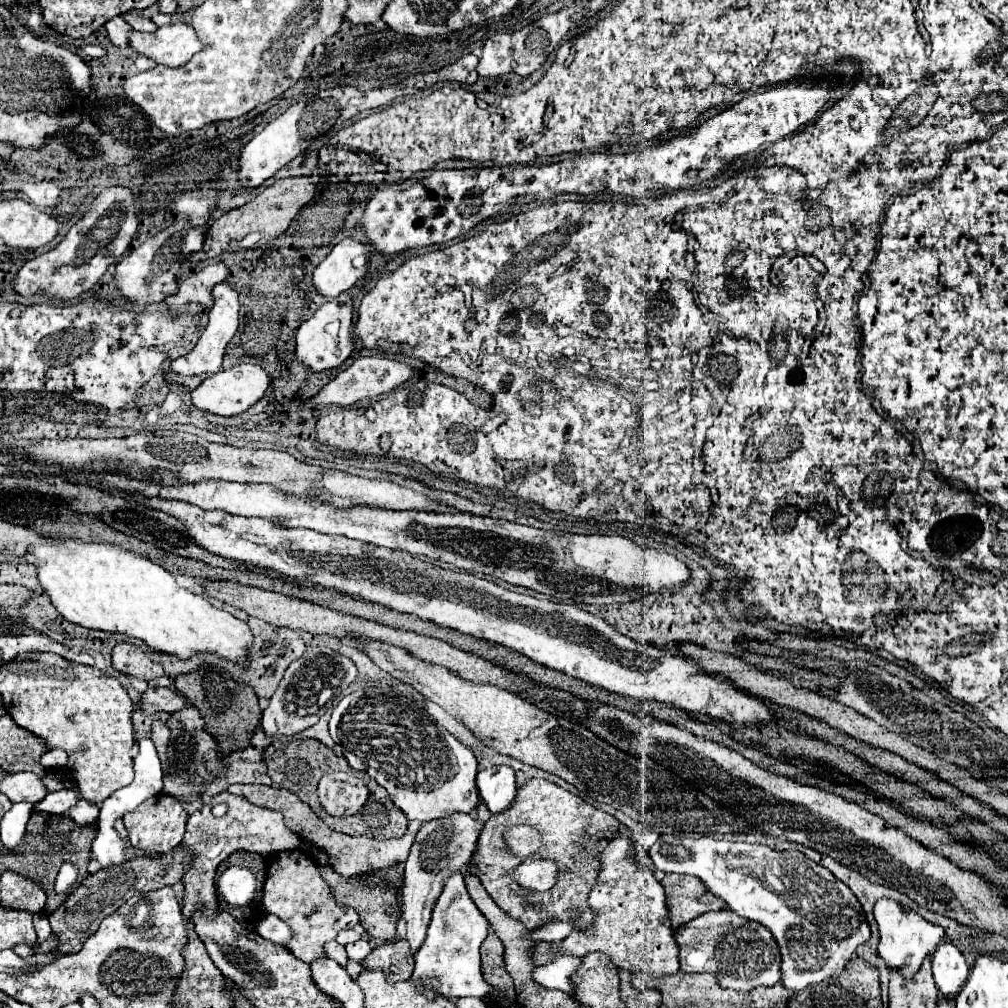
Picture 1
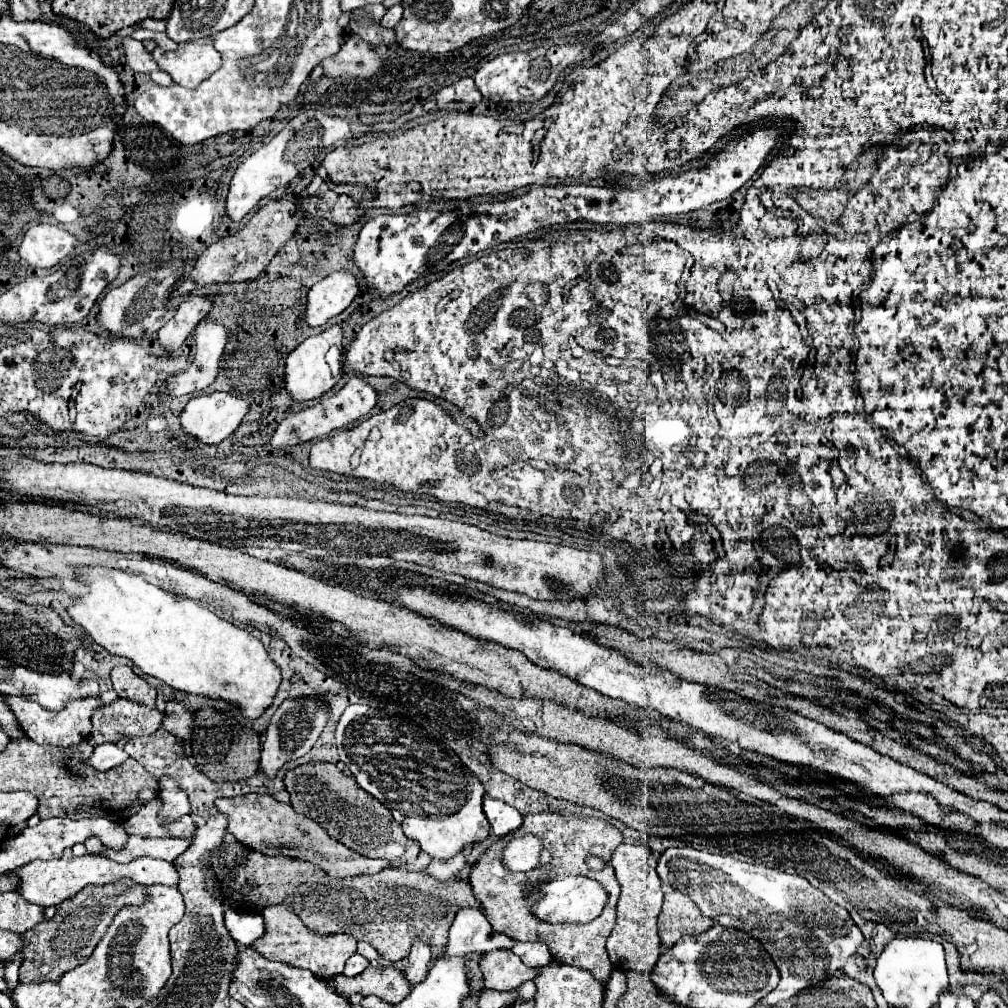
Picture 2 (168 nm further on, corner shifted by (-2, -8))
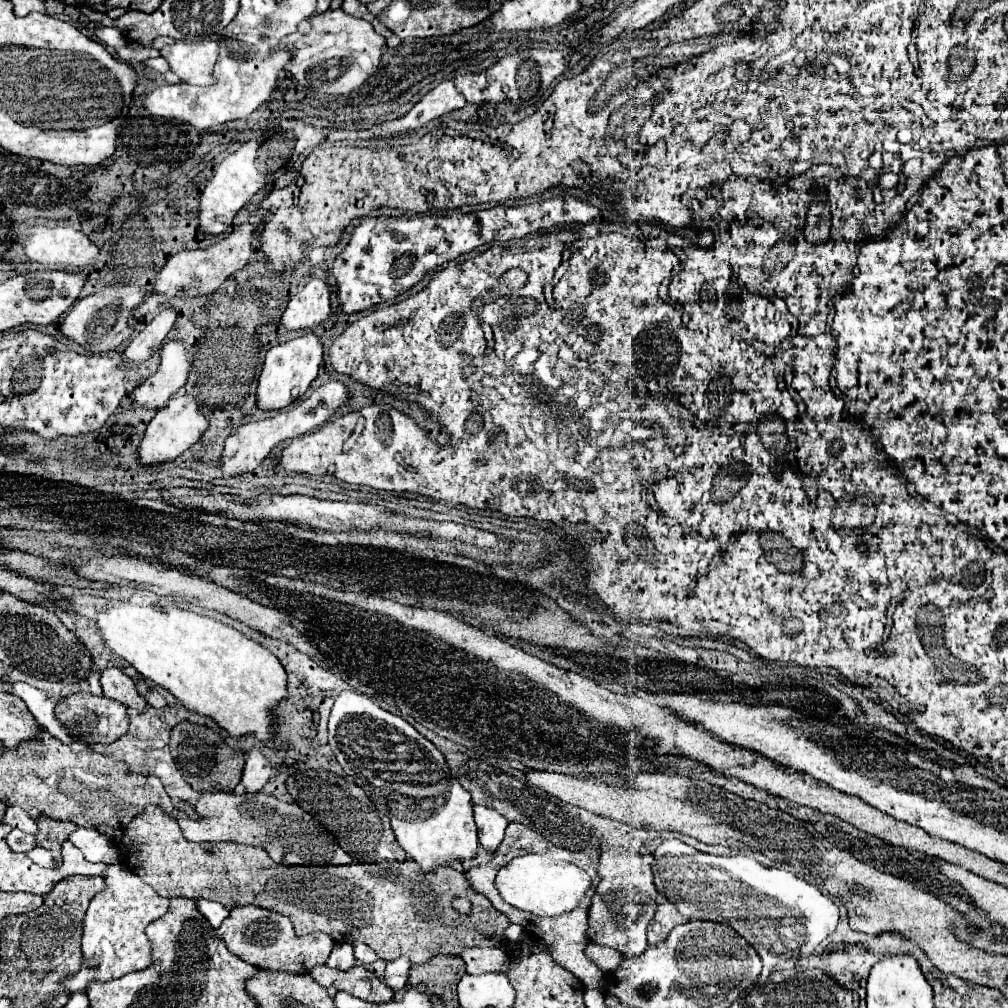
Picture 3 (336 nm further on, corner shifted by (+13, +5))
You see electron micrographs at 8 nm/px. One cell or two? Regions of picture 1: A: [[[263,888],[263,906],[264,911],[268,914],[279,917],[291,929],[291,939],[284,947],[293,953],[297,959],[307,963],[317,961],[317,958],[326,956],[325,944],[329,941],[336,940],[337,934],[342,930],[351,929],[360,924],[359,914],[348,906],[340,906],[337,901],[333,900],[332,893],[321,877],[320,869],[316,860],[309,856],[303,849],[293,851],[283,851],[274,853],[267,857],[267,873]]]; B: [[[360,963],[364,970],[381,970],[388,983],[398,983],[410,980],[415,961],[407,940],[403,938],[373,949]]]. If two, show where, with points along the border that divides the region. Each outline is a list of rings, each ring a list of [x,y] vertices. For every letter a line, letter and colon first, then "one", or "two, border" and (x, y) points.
A: one
B: one

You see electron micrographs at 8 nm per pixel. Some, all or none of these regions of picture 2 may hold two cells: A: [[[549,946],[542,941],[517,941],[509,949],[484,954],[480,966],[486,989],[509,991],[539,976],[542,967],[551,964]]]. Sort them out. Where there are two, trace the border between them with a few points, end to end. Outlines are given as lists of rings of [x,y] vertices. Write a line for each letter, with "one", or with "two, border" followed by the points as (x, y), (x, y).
A: two, border (510, 951), (514, 952), (526, 964), (540, 968)

